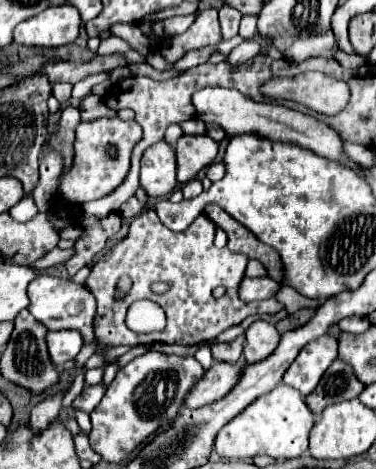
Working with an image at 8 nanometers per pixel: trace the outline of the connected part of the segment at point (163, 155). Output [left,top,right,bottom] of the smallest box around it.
[141,141,177,197]

